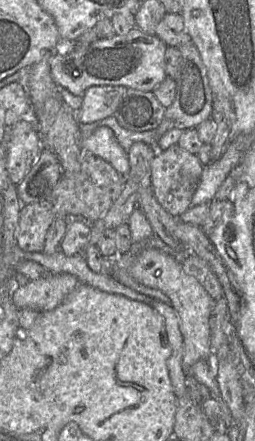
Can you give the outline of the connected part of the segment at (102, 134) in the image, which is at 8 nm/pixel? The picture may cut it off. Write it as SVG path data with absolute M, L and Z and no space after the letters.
M98 127L89 137L82 138L80 147L109 162L123 177L129 176L128 152L122 148L109 127Z

